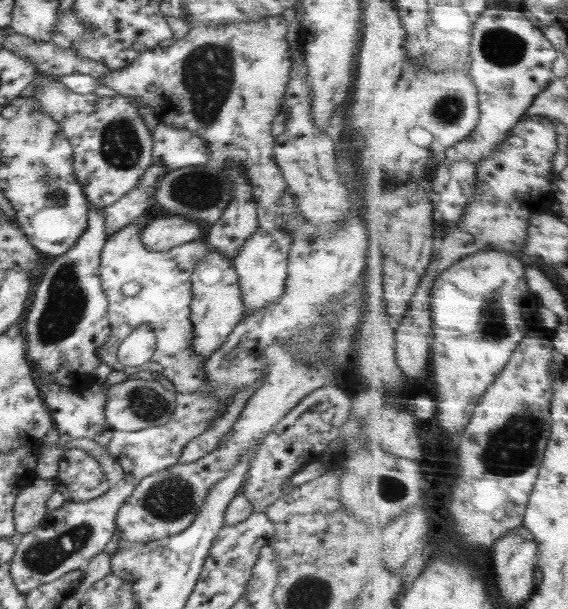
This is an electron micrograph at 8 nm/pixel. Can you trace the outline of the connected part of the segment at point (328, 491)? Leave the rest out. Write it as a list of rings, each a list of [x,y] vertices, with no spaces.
[[[338,466],[334,471],[326,471],[320,477],[296,486],[292,492],[267,507],[268,519],[280,523],[296,514],[333,513],[341,506],[338,491],[341,475],[343,471]]]

